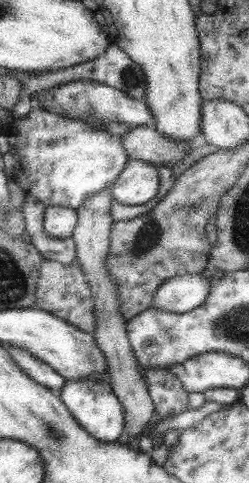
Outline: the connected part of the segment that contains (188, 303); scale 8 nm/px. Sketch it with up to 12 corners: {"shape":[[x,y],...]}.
{"shape":[[201,274],[165,280],[152,308],[188,313],[205,303],[210,281]]}

